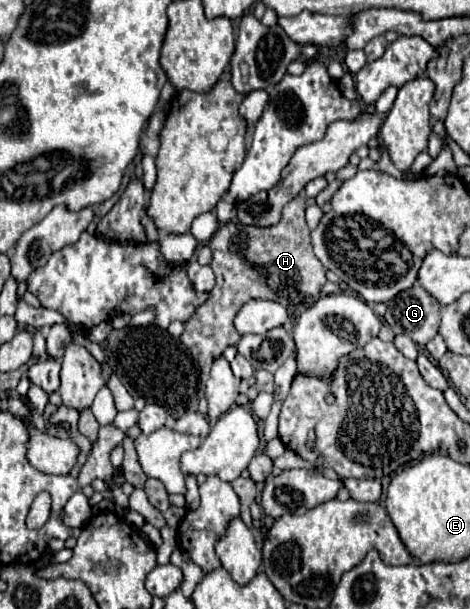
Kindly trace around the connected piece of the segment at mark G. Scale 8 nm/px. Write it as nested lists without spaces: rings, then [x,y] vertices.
[[[415,283],[387,301],[385,321],[395,333],[409,335],[417,345],[429,343],[439,329],[439,303]]]

